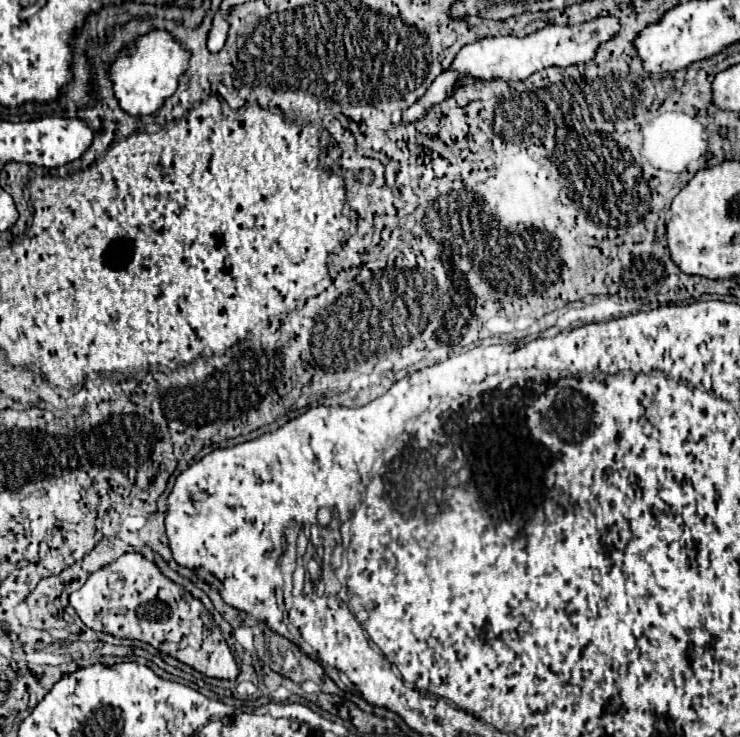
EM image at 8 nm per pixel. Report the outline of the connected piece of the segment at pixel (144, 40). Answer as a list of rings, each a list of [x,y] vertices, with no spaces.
[[[153,30],[147,36],[137,38],[133,48],[123,50],[117,58],[117,62],[111,66],[111,80],[113,80],[113,90],[115,96],[121,104],[121,108],[131,114],[131,116],[141,116],[141,114],[153,114],[157,112],[165,98],[169,98],[179,84],[179,78],[187,70],[189,62],[189,52],[173,42],[169,32],[159,32]]]

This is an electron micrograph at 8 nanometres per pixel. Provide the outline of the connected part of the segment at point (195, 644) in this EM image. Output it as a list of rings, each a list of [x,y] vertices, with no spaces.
[[[127,552],[93,572],[89,580],[69,596],[69,602],[91,630],[147,642],[205,676],[235,680],[239,674],[239,666],[221,630],[203,604],[183,586],[165,578],[151,560],[137,552]]]

